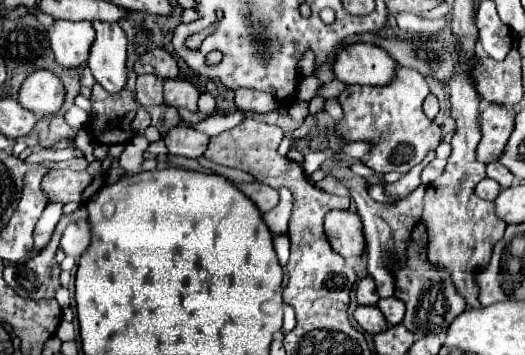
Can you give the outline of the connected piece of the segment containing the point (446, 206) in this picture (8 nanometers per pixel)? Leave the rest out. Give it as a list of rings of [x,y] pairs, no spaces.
[[[461,60],[447,88],[451,94],[451,114],[457,120],[457,132],[451,140],[453,150],[451,156],[447,158],[445,172],[435,182],[431,182],[425,192],[423,218],[427,220],[429,226],[429,260],[445,266],[459,294],[463,294],[463,298],[467,300],[467,304],[479,308],[481,304],[477,302],[479,286],[475,282],[475,270],[487,266],[491,258],[491,250],[503,238],[507,224],[495,216],[493,202],[481,200],[473,192],[473,188],[485,178],[485,164],[481,164],[475,158],[475,148],[481,138],[477,126],[481,98],[471,82],[469,64]]]

